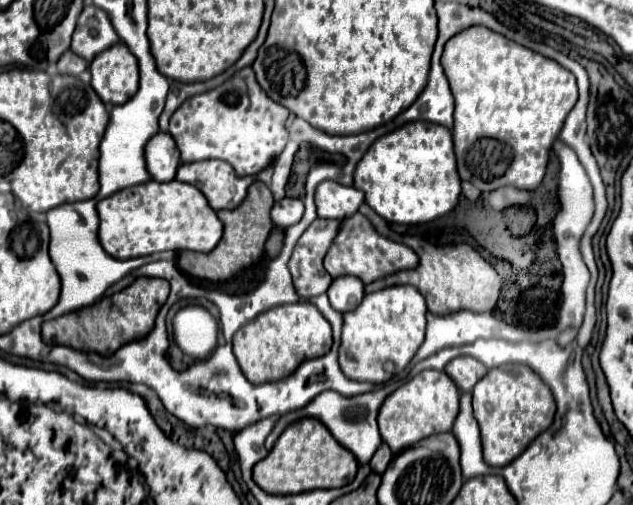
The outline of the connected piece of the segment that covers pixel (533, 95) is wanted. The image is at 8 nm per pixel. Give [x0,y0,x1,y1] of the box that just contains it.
[442,26,578,192]

